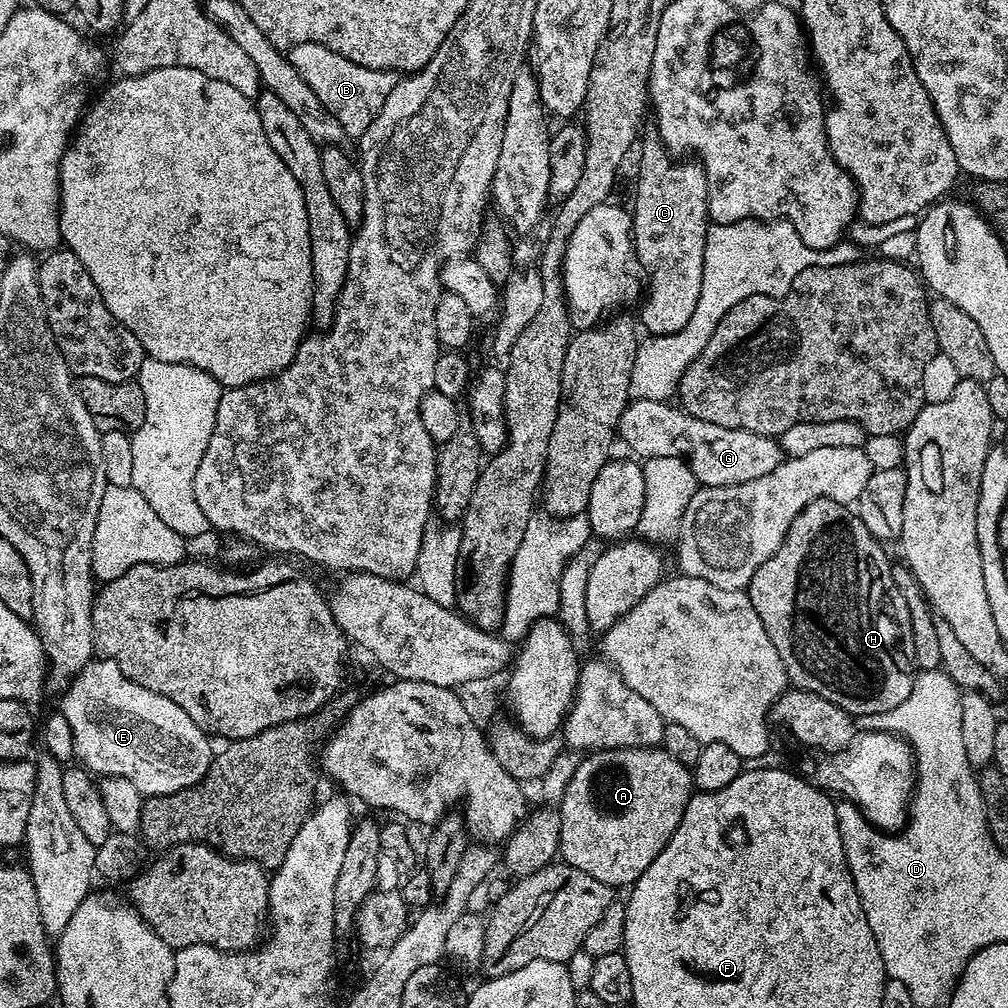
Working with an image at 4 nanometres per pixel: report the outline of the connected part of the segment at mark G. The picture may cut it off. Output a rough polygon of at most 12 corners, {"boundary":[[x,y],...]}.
{"boundary":[[629,399],[616,430],[633,457],[686,458],[697,485],[754,482],[779,439]]}

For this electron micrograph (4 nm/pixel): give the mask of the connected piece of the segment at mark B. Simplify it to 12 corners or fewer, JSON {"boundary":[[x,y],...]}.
{"boundary":[[314,42],[286,57],[351,138],[378,118],[397,73]]}

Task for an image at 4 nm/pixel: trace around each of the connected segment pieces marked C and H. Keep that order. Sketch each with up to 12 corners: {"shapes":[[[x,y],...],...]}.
{"shapes":[[[655,131],[630,204],[647,335],[698,305],[710,225],[703,163]],[[811,500],[746,589],[789,681],[853,717],[918,671],[885,545]]]}

